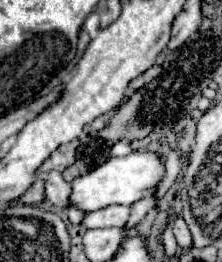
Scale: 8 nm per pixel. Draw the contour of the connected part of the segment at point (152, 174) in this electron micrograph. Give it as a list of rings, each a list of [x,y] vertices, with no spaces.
[[[137,150],[123,158],[109,158],[105,164],[95,168],[93,172],[79,176],[73,180],[73,194],[71,204],[79,206],[81,210],[101,210],[111,204],[125,204],[131,206],[133,202],[153,196],[157,190],[157,184],[165,176],[165,158],[157,152],[149,150]]]

